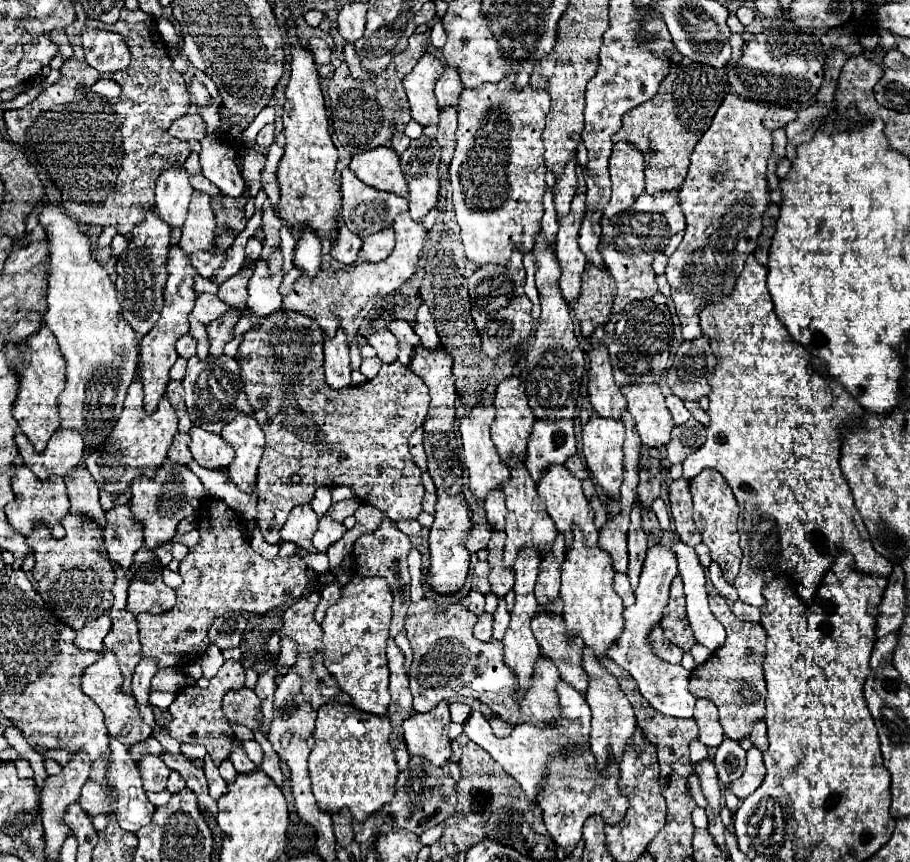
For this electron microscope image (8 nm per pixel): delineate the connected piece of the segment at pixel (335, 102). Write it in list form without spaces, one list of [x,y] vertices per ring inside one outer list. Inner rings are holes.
[[[412,34],[408,48],[394,56],[390,66],[380,74],[372,76],[372,84],[364,84],[354,80],[348,72],[346,64],[334,70],[328,82],[328,96],[330,96],[330,134],[336,146],[342,146],[350,156],[378,148],[390,146],[394,132],[404,130],[410,122],[410,108],[402,88],[402,78],[414,68],[418,58],[428,50],[430,40],[426,34]]]

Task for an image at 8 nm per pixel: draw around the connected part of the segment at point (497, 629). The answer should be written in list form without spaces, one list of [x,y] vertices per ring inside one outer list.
[[[504,598],[498,602],[498,608],[496,608],[496,612],[494,612],[494,638],[496,640],[502,640],[504,638],[504,634],[506,634],[506,628],[508,628],[508,622],[510,622],[510,614],[508,614],[508,610],[506,610],[506,602],[504,602]]]

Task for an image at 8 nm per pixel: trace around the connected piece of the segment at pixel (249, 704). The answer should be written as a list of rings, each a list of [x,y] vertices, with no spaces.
[[[246,686],[238,690],[230,690],[224,696],[224,714],[230,722],[244,724],[252,730],[260,728],[260,722],[262,722],[260,698],[254,694],[254,690]]]

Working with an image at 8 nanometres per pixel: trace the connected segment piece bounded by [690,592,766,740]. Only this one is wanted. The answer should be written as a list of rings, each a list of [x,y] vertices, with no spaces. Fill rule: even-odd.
[[[712,592],[708,600],[712,614],[726,628],[726,642],[702,666],[694,668],[690,676],[690,692],[694,692],[696,698],[712,700],[720,712],[718,716],[726,736],[732,740],[742,740],[750,736],[750,728],[766,716],[766,682],[762,674],[762,662],[766,654],[766,630],[760,624],[738,620],[730,612],[730,604],[726,602],[726,598]]]

